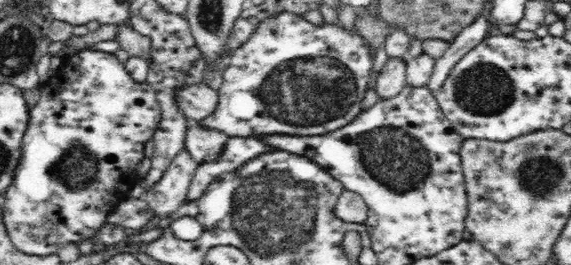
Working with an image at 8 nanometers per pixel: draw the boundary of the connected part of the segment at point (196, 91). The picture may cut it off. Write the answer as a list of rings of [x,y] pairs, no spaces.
[[[205,82],[187,84],[175,88],[175,101],[190,122],[197,122],[204,120],[218,108],[218,91]]]

